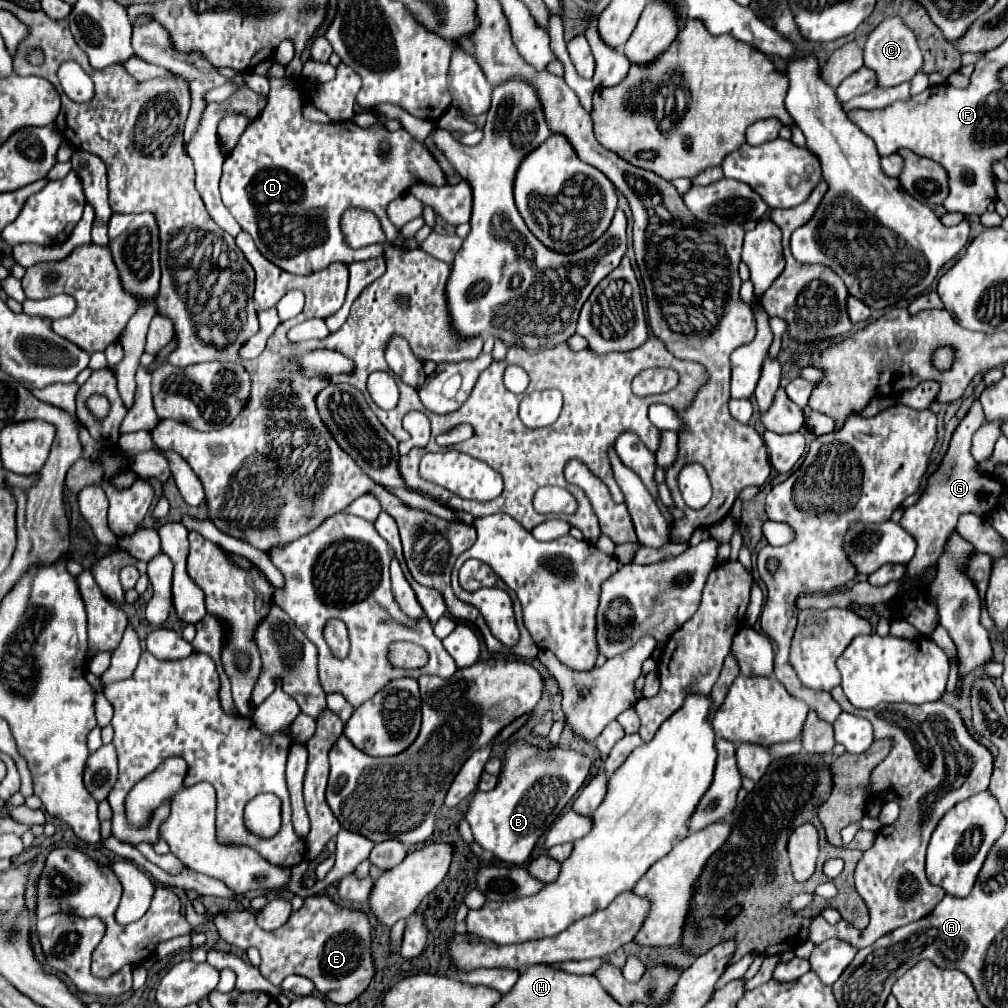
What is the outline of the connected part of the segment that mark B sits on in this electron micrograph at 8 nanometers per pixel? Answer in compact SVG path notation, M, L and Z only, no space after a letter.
M521 741L511 743L505 755L507 763L503 767L499 785L489 793L475 793L465 819L471 825L475 841L483 849L491 851L505 863L525 865L539 837L551 827L555 817L583 785L591 761L571 749L535 749Z

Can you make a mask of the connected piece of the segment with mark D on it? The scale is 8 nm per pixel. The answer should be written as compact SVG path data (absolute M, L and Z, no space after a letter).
M269 79L269 81L271 81L271 91L267 95L269 103L265 111L257 119L253 119L239 137L239 143L231 151L231 157L227 157L223 163L223 177L221 177L221 197L225 207L237 219L237 223L247 233L251 233L263 257L267 257L271 263L275 263L277 267L289 273L309 275L319 269L325 269L335 261L353 263L385 255L385 243L375 243L361 249L353 249L351 245L345 243L345 235L341 229L341 215L351 207L375 213L383 227L387 243L400 247L403 243L401 232L387 219L385 213L389 201L407 195L421 177L423 183L431 183L433 187L447 185L439 161L431 155L425 143L415 141L405 129L399 129L391 133L391 157L383 157L381 127L359 127L353 121L341 121L341 123L337 121L329 125L305 121L301 117L303 99L297 85L291 79Z

